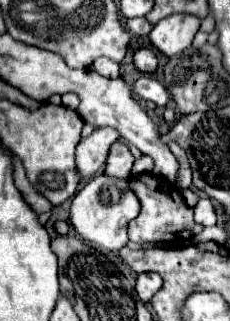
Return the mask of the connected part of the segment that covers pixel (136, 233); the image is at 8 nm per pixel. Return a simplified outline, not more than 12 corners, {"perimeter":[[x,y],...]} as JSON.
{"perimeter":[[144,173],[130,185],[142,203],[134,243],[176,245],[204,227],[182,193]]}

